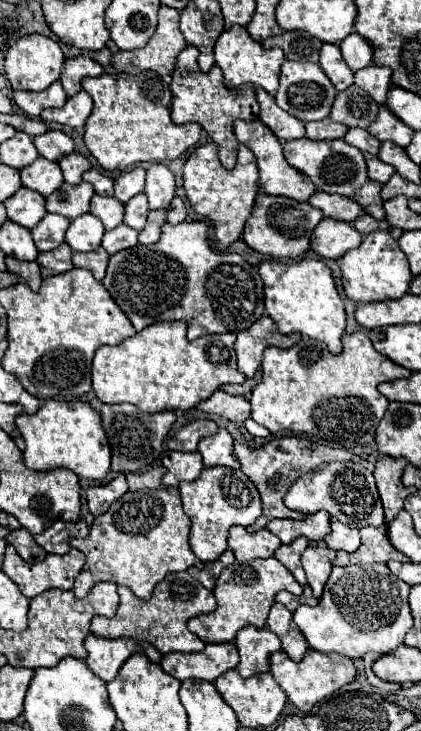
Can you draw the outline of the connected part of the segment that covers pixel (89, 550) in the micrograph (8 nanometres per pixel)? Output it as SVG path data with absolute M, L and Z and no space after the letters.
M158 488L158 490L138 490L126 492L118 502L114 502L106 514L94 518L90 534L86 538L72 538L70 546L78 548L86 556L84 568L74 580L72 592L84 598L96 582L114 582L128 586L138 598L148 600L152 588L164 580L168 572L180 572L188 566L202 568L188 542L190 518L184 514L180 504L178 488Z

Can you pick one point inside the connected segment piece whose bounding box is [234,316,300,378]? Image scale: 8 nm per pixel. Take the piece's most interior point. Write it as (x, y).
(251, 343)

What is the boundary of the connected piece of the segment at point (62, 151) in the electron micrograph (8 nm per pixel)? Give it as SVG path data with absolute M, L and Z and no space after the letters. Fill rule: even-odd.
M48 130L46 134L40 134L40 136L34 136L34 146L38 148L40 156L56 162L60 160L62 156L74 152L74 142L70 136L66 136L64 132L60 130Z

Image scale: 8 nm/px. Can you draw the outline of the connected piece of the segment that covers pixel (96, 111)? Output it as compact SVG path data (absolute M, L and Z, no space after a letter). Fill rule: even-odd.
M102 74L82 80L82 86L94 100L84 142L104 170L124 172L140 162L176 160L200 140L200 124L186 122L178 126L170 120L170 84L158 74Z

